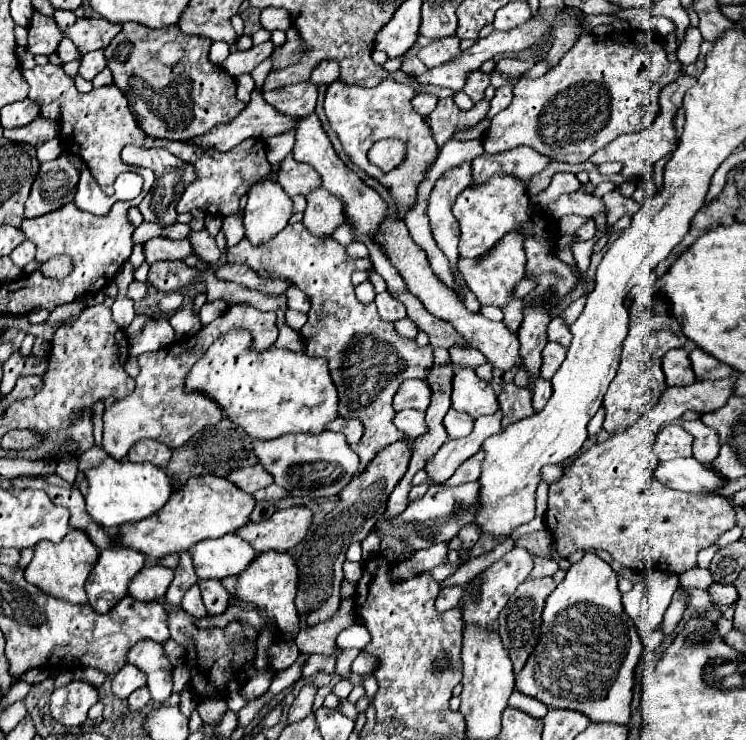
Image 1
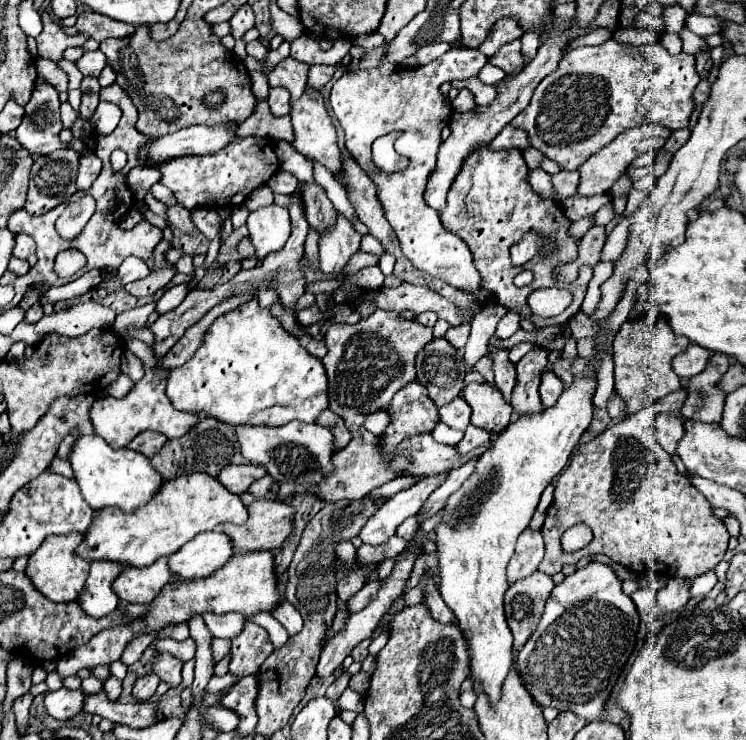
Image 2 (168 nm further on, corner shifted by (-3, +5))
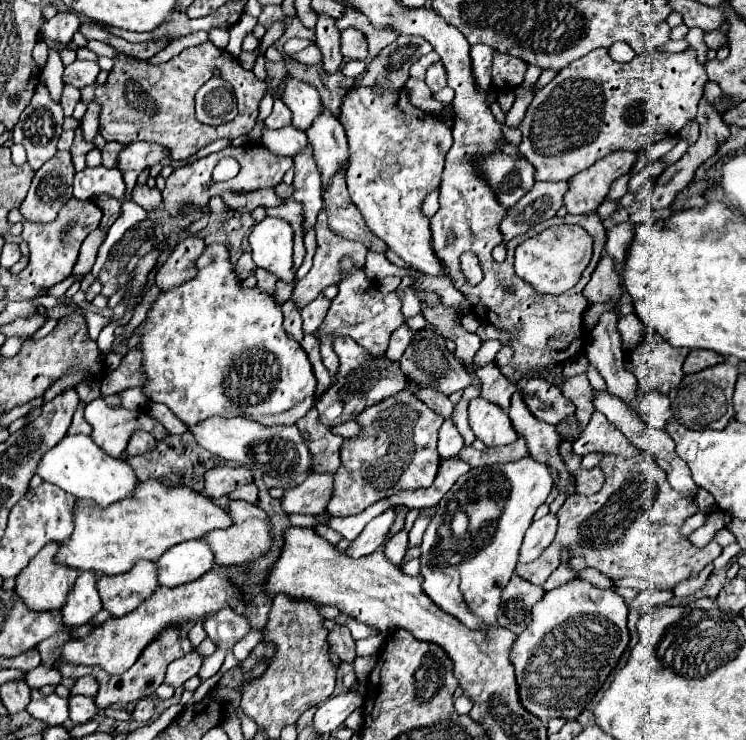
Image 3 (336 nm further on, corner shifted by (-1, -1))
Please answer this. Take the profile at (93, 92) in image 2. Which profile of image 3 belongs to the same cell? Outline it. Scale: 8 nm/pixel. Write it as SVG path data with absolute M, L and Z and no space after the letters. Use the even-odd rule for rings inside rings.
M93 102L87 106L87 114L83 118L83 124L81 124L81 132L83 132L83 138L85 142L93 142L93 138L97 136L99 132L99 106Z

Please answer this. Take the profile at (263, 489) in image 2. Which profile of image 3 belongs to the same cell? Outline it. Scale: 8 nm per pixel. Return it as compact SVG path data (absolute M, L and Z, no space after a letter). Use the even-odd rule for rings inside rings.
M247 484L247 486L235 488L233 492L229 492L229 498L239 498L239 500L245 500L249 504L257 504L257 486Z

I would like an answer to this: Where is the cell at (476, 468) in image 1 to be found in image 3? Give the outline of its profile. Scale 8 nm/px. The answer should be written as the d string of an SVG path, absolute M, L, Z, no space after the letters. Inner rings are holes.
M421 514L421 516L415 520L415 524L413 524L411 532L409 532L409 540L411 540L409 546L413 546L413 544L421 544L421 536L423 536L423 532L425 532L429 520L431 520L431 516L427 516L427 514Z

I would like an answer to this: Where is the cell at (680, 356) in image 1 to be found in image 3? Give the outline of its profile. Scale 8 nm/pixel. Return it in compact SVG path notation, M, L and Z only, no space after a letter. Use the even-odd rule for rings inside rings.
M691 350L685 364L683 364L683 372L691 374L691 372L701 372L705 368L711 368L715 364L721 364L723 356L717 352L709 352L709 350Z

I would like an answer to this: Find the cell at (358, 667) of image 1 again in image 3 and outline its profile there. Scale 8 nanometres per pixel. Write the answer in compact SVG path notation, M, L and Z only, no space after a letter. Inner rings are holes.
M335 626L333 630L329 630L327 644L343 662L355 660L355 640L351 638L351 632L347 626Z

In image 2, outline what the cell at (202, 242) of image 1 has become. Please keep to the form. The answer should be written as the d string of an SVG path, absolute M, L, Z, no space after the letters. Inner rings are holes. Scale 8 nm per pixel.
M177 204L177 206L169 206L167 212L169 212L169 222L171 222L175 228L179 228L181 232L185 232L185 234L189 234L189 236L197 234L197 226L193 224L189 210L183 210L183 206Z

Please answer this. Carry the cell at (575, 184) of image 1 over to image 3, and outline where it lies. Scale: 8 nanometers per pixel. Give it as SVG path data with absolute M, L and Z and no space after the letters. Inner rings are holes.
M535 182L533 188L503 216L499 224L503 242L509 242L515 236L525 234L535 224L553 218L563 206L565 192L565 182Z

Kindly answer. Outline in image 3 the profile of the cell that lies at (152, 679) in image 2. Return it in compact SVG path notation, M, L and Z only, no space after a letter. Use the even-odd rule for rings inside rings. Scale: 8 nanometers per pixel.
M145 698L141 702L135 704L135 710L133 710L133 718L137 722L149 722L155 714L155 702L151 698Z

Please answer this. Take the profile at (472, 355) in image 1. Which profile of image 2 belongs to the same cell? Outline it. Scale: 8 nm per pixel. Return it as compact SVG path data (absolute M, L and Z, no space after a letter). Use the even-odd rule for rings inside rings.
M485 354L485 356L473 366L477 372L481 372L481 374L485 376L485 380L487 380L489 384L493 384L493 366L491 366L491 362L493 362L491 354Z

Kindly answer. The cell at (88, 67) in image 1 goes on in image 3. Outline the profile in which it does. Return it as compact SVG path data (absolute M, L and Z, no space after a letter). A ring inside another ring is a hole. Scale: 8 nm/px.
M75 60L73 64L65 66L65 74L63 74L63 82L75 88L85 88L89 84L95 82L97 74L99 74L99 64L97 62L83 62L83 60Z

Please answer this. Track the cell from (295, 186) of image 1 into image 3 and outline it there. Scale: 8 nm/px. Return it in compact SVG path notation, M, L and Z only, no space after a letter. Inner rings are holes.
M325 212L319 214L317 224L315 224L315 230L317 230L317 244L319 244L319 246L317 246L317 252L315 252L315 256L313 256L313 266L311 266L311 270L307 272L307 276L297 282L297 286L293 288L293 294L291 294L291 300L295 302L297 310L305 308L313 298L317 298L323 288L327 288L327 286L331 286L331 284L339 284L339 282L345 278L347 272L345 272L345 268L341 266L341 260L343 260L343 258L349 256L355 268L365 268L367 248L365 248L363 244L353 244L351 240L341 240L341 236L337 236L337 234L329 228Z

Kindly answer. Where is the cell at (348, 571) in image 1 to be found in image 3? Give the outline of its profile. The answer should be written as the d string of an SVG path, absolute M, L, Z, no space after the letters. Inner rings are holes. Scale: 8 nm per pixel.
M408 532L395 534L385 546L385 555L393 563L399 565L404 558L408 546Z

